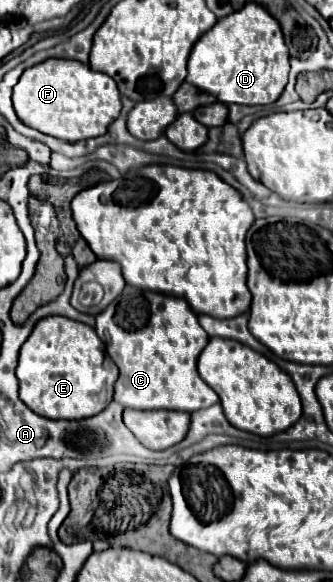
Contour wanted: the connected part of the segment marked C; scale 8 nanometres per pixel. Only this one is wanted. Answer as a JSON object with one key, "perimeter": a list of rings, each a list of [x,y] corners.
{"perimeter":[[[127,285],[95,319],[95,331],[105,343],[105,351],[119,367],[113,399],[123,407],[191,413],[219,401],[217,393],[197,373],[197,355],[209,337],[187,301]]]}

